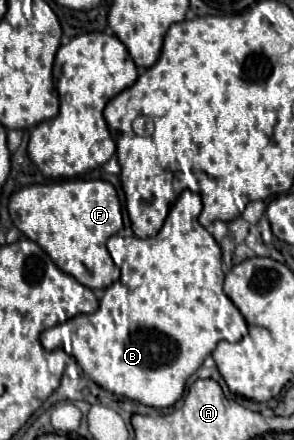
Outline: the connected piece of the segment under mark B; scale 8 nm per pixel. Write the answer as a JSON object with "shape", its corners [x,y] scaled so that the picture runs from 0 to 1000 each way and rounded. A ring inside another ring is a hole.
{"shape":[[[622,434],[602,461],[582,470],[554,520],[527,539],[449,543],[384,534],[361,559],[384,595],[412,611],[412,643],[391,643],[364,657],[371,670],[344,675],[337,702],[323,711],[262,716],[187,739],[180,748],[153,748],[139,757],[139,780],[153,795],[214,793],[262,816],[269,834],[303,861],[391,898],[466,907],[473,916],[534,930],[595,920],[629,889],[629,866],[690,830],[690,816],[718,807],[759,766],[772,775],[813,775],[840,761],[840,734],[820,707],[759,661],[765,623],[752,607],[752,566],[718,530],[670,502],[684,480],[684,443]],[[452,616],[480,625],[480,643],[466,630],[452,630]],[[697,620],[724,620],[724,648],[704,643],[711,625]]]}

